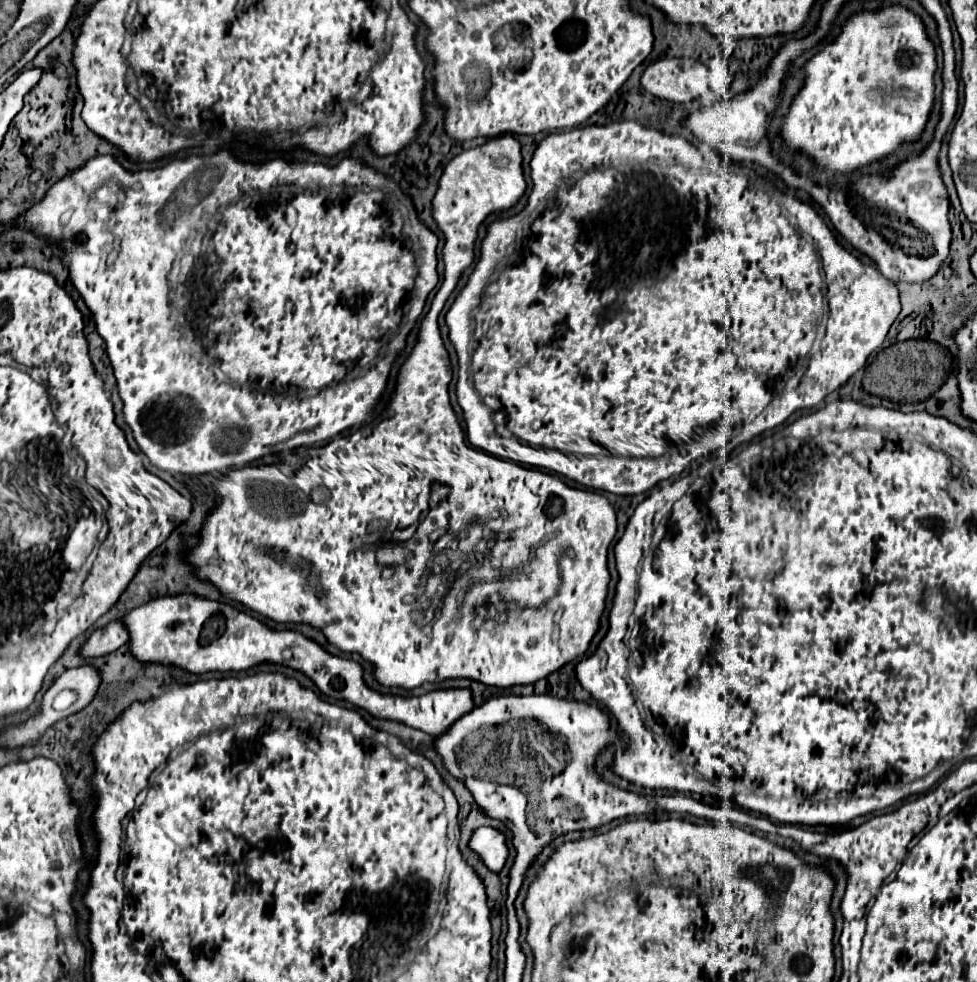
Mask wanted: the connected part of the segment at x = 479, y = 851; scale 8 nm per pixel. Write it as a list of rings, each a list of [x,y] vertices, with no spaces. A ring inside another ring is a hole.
[[[491,826],[477,828],[469,840],[469,848],[481,858],[481,862],[491,872],[499,872],[507,860],[505,836]]]

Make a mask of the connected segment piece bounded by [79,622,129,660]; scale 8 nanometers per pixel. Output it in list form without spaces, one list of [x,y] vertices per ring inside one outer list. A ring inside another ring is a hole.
[[[111,622],[105,628],[97,628],[87,642],[79,648],[79,656],[81,658],[99,658],[105,656],[117,648],[121,648],[123,644],[127,644],[127,632],[125,626],[121,622]]]

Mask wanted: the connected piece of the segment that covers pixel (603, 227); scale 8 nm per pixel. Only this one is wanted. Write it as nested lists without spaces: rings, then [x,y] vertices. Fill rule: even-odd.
[[[639,120],[613,122],[605,126],[591,124],[585,128],[575,128],[573,132],[559,132],[559,134],[545,136],[537,144],[529,166],[531,166],[531,180],[533,180],[529,204],[518,214],[497,218],[495,222],[487,226],[487,234],[481,242],[479,260],[473,272],[469,274],[467,284],[461,288],[449,312],[445,314],[445,322],[449,326],[449,340],[453,348],[457,350],[457,358],[459,358],[459,374],[457,374],[455,390],[457,390],[457,402],[463,410],[467,440],[471,446],[491,456],[505,458],[505,460],[509,458],[519,464],[529,464],[535,468],[551,470],[559,476],[575,480],[577,484],[585,488],[603,490],[603,492],[611,492],[619,496],[643,494],[652,489],[655,484],[667,478],[679,476],[697,458],[703,458],[719,448],[725,448],[731,452],[737,446],[763,434],[765,430],[773,430],[781,426],[795,410],[817,406],[827,394],[835,392],[859,368],[863,368],[869,354],[883,344],[891,324],[901,312],[899,290],[895,282],[887,280],[875,266],[863,264],[859,258],[847,252],[835,240],[829,226],[823,222],[823,218],[813,208],[775,190],[775,186],[769,180],[765,180],[761,174],[757,174],[755,170],[747,172],[743,168],[741,172],[737,172],[737,164],[733,162],[721,164],[721,158],[716,153],[712,160],[707,162],[698,146],[694,146],[681,136],[667,136],[661,130],[645,128]],[[573,172],[575,176],[571,176],[571,180],[563,180],[563,174],[573,174]],[[500,267],[497,280],[491,284],[491,278],[496,273],[494,270]],[[473,310],[475,310],[473,314],[475,330],[473,330],[471,358],[469,358],[471,312]],[[821,320],[826,322],[825,338],[817,354],[811,357],[810,352]],[[785,384],[799,384],[799,386],[793,390],[787,390],[787,388],[781,388]],[[553,448],[559,448],[565,452],[559,452]]]

